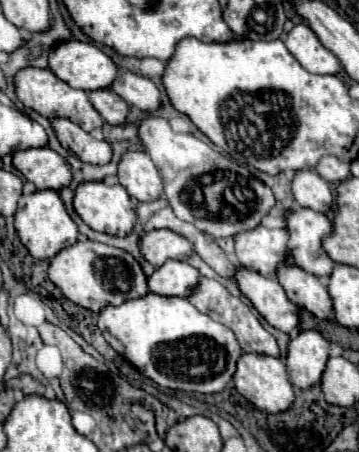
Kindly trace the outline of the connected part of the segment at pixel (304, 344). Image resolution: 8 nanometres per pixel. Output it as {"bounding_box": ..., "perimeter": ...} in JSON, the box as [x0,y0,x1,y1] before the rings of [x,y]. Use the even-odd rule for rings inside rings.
{"bounding_box":[286,330,330,388],"perimeter":[[[302,330],[288,342],[286,372],[294,388],[310,388],[320,382],[324,364],[328,360],[330,342],[316,330]]]}

